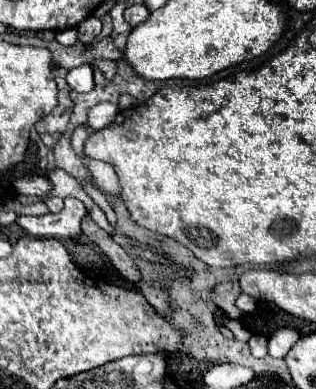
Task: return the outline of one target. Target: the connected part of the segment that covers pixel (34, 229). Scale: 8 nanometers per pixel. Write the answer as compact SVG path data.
M72 197L66 198L71 199L65 199L64 207L60 213L56 213L56 215L48 213L48 215L42 215L42 217L26 217L26 215L22 215L22 217L16 219L16 225L22 227L32 237L72 237L72 235L78 235L80 233L80 221L88 211L86 211L82 201Z

